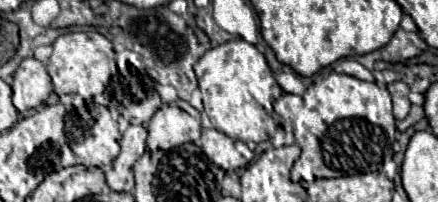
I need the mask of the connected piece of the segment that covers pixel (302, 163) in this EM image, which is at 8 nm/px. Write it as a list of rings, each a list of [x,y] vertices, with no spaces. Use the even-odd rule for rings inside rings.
[[[332,71],[326,79],[312,83],[303,97],[285,93],[274,102],[273,107],[282,118],[291,118],[295,143],[301,148],[301,155],[291,169],[290,177],[293,182],[301,180],[312,182],[316,179],[314,175],[344,177],[344,175],[370,173],[370,171],[384,171],[390,179],[396,177],[396,165],[392,161],[392,143],[396,135],[392,101],[390,101],[390,93],[386,89],[380,89],[376,83],[360,81],[346,73]]]

